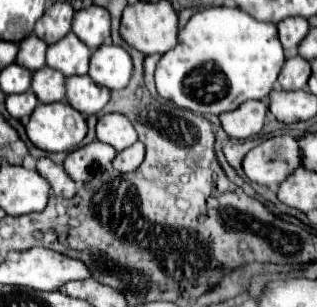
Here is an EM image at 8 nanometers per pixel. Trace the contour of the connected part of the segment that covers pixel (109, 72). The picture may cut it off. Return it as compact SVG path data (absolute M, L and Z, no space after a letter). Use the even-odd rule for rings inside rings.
M102 45L90 59L88 75L108 89L124 89L132 77L132 59L118 45Z

